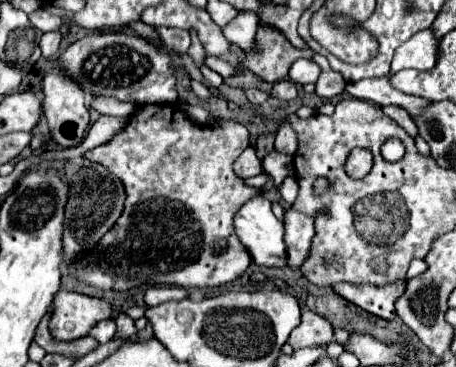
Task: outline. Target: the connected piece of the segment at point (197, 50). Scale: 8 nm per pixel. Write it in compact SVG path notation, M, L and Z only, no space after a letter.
M194 30L190 31L191 45L188 49L187 54L193 59L194 63L198 68L203 65L204 58L206 56L203 45L197 37L197 33Z

